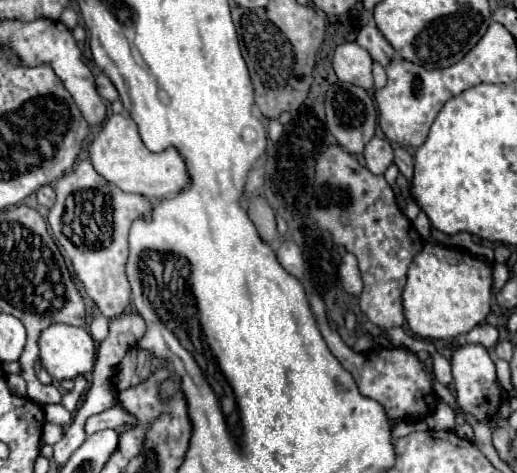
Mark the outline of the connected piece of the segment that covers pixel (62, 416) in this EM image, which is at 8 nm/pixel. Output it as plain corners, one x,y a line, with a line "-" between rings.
46,405
44,413
46,413
48,423
56,423
56,425
66,427
72,421
72,413
68,413
62,405

